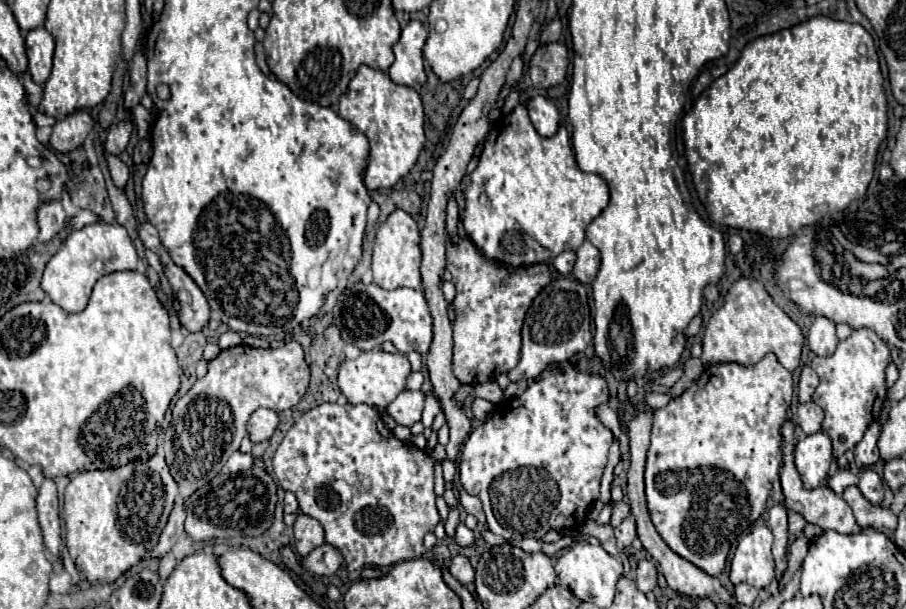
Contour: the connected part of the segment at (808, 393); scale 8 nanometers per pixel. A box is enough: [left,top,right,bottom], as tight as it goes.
[798,367,818,403]

